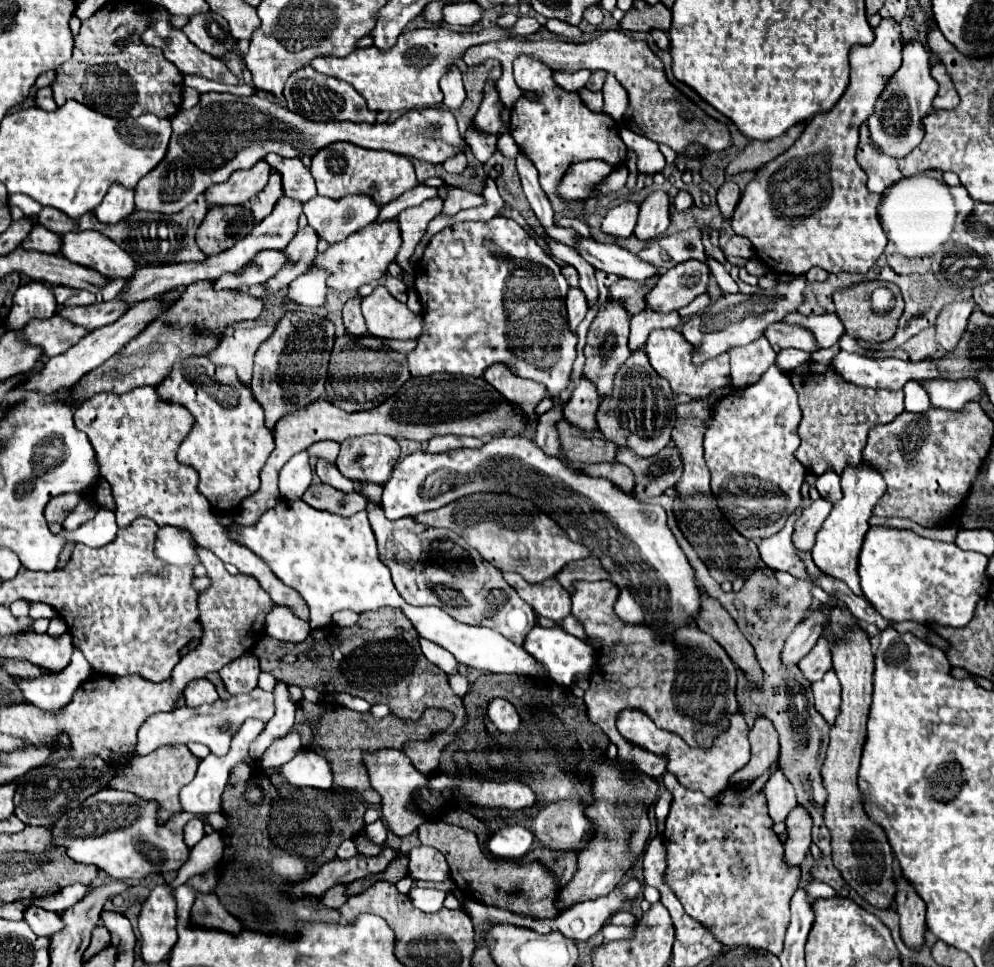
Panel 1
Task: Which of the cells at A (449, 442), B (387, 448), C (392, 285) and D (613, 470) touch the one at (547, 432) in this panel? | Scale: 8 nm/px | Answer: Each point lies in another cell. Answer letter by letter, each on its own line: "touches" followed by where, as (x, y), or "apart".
A: apart
B: apart
C: apart
D: apart

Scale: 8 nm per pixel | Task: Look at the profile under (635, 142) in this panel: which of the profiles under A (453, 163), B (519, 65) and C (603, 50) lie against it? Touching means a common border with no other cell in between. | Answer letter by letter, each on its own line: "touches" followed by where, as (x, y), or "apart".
A: apart
B: touches (622, 139)
C: touches (639, 134)

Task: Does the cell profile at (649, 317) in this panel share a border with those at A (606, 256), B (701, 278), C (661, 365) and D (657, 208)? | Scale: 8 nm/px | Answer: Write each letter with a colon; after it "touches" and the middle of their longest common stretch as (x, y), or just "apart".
A: apart
B: touches (660, 310)
C: touches (659, 328)
D: apart

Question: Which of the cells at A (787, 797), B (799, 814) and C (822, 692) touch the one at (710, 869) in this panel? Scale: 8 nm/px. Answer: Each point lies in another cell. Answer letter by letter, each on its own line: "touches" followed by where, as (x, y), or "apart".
A: touches (767, 806)
B: touches (784, 855)
C: apart

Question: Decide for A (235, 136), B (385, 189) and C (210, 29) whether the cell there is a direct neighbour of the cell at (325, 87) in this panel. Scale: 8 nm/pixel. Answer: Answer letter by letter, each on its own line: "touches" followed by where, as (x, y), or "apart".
A: touches (323, 121)
B: apart
C: apart

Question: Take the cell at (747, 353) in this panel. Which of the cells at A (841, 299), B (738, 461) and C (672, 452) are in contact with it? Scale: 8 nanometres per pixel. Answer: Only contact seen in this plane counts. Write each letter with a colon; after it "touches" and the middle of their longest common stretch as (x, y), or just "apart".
A: apart
B: touches (756, 380)
C: apart

